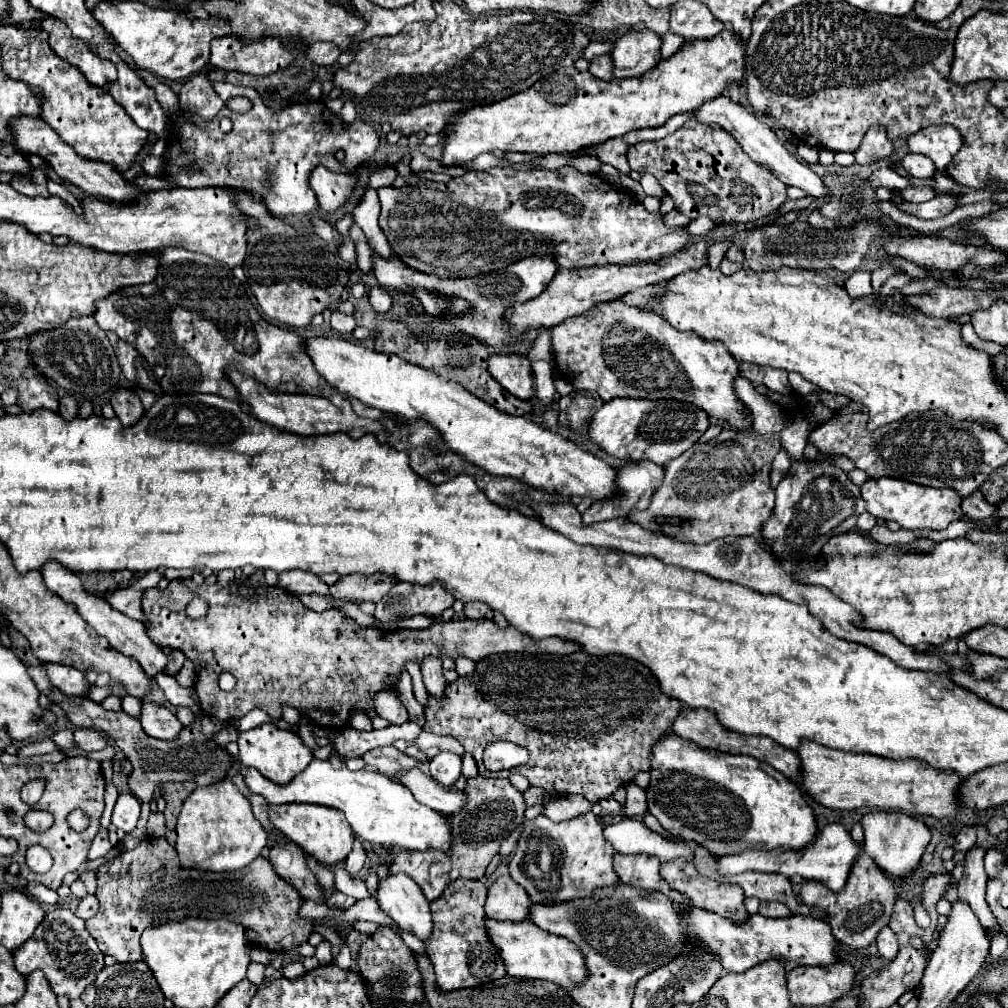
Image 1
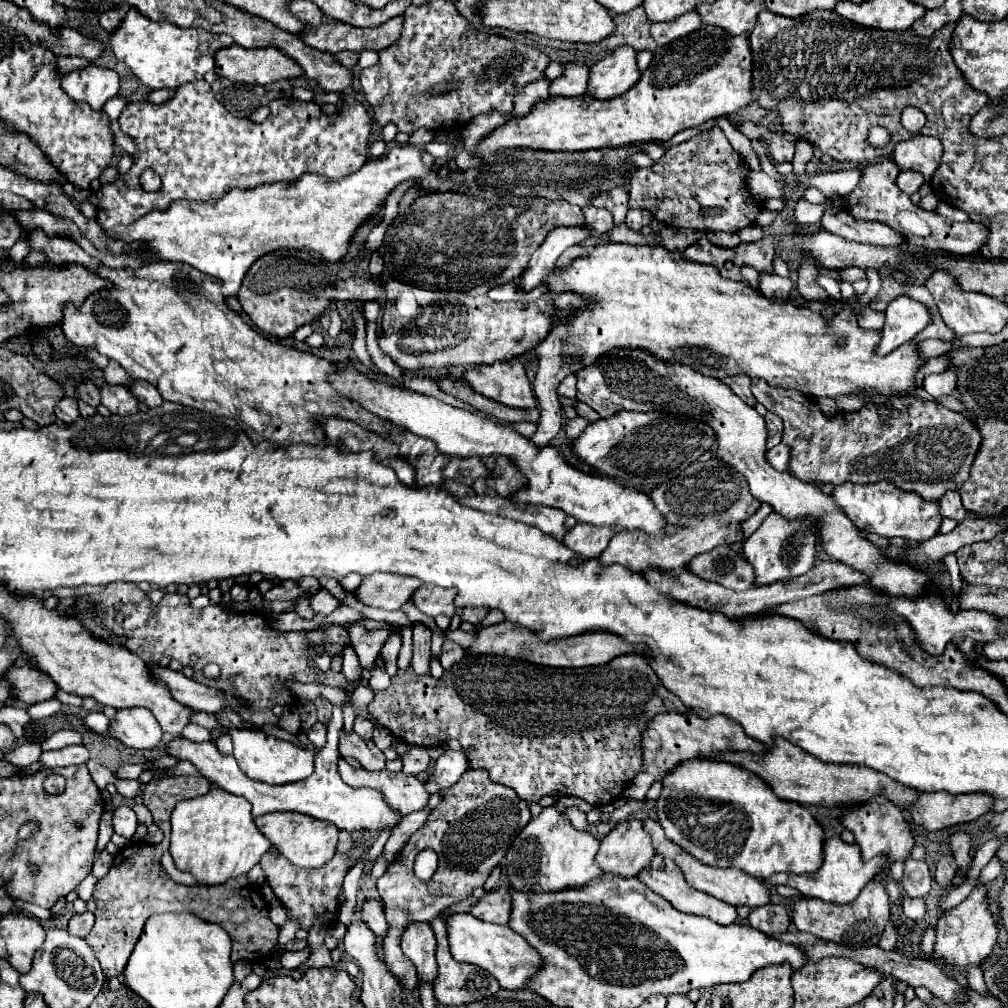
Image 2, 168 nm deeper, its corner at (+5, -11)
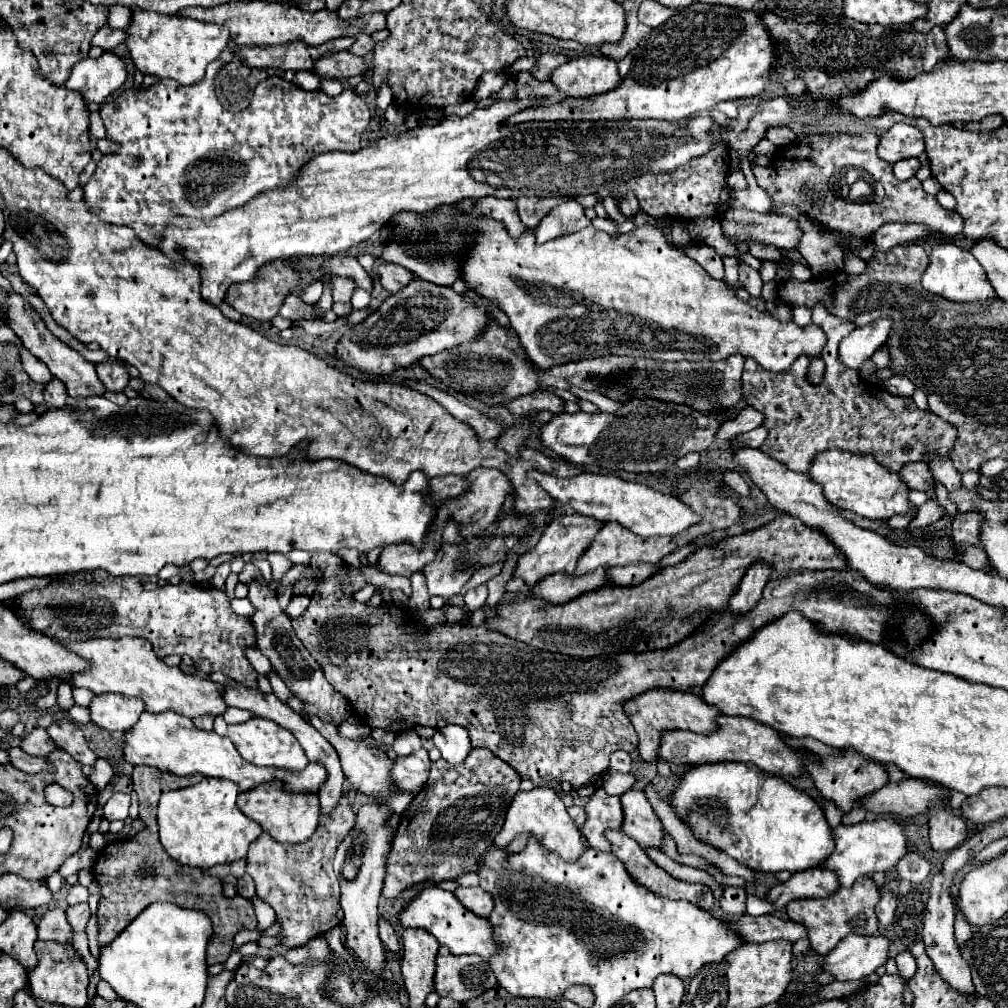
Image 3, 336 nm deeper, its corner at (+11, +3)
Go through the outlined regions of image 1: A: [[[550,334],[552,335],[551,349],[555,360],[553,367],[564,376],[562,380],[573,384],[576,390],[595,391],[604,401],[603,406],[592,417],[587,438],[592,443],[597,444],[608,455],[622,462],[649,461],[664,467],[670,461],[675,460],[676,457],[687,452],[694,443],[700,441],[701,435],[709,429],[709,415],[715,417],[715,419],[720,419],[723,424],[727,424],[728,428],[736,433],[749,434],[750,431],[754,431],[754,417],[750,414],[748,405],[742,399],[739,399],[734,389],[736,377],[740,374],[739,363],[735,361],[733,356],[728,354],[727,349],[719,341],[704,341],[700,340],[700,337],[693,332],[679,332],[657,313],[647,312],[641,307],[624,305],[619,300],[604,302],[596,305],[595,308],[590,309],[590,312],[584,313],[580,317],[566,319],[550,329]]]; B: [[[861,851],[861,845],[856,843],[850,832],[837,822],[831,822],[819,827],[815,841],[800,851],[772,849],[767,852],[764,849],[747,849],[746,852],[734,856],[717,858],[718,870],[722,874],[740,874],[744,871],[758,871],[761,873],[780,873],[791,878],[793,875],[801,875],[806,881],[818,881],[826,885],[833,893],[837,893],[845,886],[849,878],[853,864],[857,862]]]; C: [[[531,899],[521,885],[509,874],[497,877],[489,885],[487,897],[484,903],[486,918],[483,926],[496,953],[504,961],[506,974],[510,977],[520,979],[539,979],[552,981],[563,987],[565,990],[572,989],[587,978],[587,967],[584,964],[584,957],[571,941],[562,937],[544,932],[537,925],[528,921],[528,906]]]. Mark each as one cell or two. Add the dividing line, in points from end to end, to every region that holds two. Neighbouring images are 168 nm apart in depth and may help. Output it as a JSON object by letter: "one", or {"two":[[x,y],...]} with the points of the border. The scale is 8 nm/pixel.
{"A":{"two":[[604,402],[615,397],[673,398],[691,402],[708,415]]},"B":"one","C":{"two":[[486,918],[496,918],[498,920],[527,919]]}}

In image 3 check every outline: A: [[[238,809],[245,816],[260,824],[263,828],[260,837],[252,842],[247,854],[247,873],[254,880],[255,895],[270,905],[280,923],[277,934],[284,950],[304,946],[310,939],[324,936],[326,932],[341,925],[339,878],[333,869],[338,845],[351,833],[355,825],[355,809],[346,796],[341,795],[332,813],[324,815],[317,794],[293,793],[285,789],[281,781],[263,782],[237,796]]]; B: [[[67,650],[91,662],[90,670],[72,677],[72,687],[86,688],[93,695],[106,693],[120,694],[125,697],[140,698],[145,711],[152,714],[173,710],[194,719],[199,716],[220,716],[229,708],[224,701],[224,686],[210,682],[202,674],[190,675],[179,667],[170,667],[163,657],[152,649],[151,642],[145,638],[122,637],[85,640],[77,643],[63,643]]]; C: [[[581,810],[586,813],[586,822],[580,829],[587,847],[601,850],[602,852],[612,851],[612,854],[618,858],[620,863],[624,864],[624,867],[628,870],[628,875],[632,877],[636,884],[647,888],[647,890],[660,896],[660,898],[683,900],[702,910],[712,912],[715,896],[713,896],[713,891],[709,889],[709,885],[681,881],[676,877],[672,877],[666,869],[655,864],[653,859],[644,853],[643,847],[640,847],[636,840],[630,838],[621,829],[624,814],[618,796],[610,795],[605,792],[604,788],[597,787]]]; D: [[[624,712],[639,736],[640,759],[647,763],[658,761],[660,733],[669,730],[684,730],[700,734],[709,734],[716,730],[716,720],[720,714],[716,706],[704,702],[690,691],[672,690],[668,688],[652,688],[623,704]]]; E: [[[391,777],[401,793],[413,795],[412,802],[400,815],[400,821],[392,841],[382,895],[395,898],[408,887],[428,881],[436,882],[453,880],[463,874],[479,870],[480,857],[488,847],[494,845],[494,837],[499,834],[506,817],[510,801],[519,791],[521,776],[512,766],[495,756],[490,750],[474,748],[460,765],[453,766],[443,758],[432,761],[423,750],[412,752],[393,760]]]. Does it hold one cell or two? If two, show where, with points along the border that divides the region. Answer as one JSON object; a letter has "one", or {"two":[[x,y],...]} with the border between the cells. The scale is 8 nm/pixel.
{"A":{"two":[[321,813],[315,832],[304,841],[277,841],[267,831],[263,831]]},"B":"one","C":{"two":[[620,829],[608,828],[603,833],[611,850]]},"D":"one","E":{"two":[[431,762],[426,781],[417,793],[413,795]]}}

